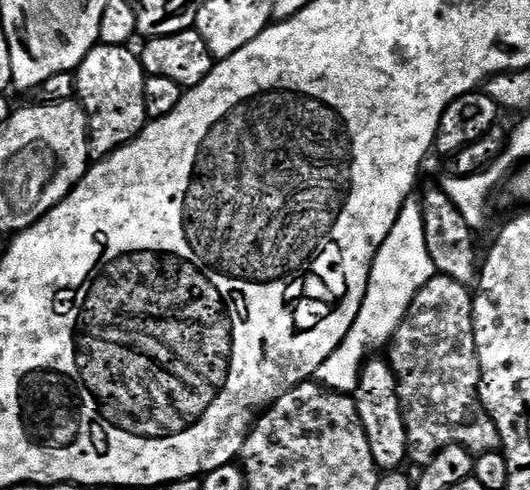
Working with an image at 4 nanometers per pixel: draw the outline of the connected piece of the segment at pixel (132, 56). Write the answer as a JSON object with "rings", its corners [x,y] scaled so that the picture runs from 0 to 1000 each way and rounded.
{"rings":[[[189,88],[174,96],[170,108],[143,137],[143,202],[158,220],[166,241],[166,314],[175,327],[187,329],[213,316],[245,288],[253,288],[268,263],[283,247],[275,231],[275,155],[272,135],[264,129],[262,110],[247,104],[247,94],[200,92]]]}

